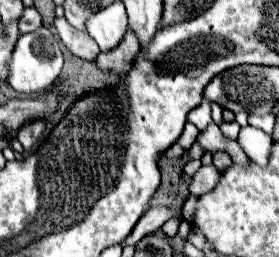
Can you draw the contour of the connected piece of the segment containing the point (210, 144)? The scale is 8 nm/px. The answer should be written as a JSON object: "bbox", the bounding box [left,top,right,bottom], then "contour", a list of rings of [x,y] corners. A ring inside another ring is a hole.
{"bbox":[197,124,249,164],"contour":[[[209,124],[203,132],[199,132],[197,144],[201,144],[201,148],[207,152],[219,152],[219,150],[227,152],[235,164],[247,164],[249,162],[249,158],[239,148],[239,144],[235,140],[229,140],[227,136],[223,136],[223,132],[219,130],[217,124]]]}

